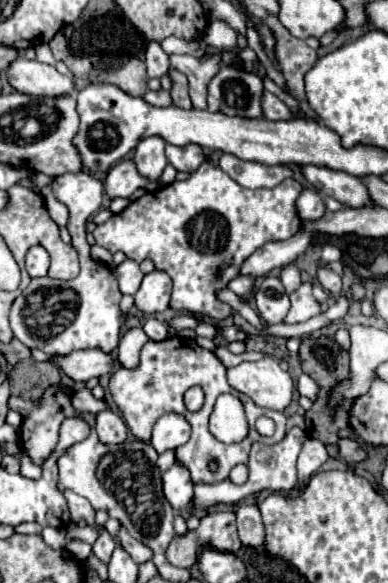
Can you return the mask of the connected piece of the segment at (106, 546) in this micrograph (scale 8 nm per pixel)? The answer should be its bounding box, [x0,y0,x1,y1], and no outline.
[92,528,116,562]

